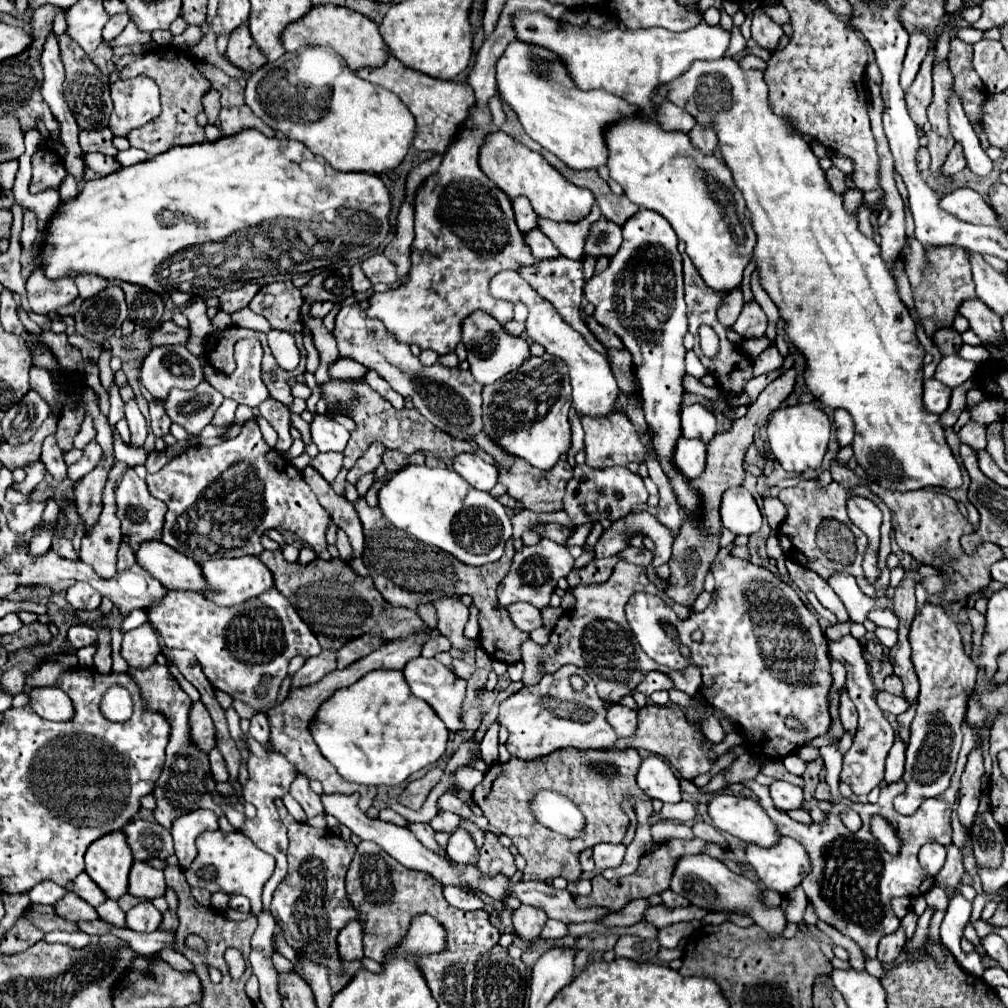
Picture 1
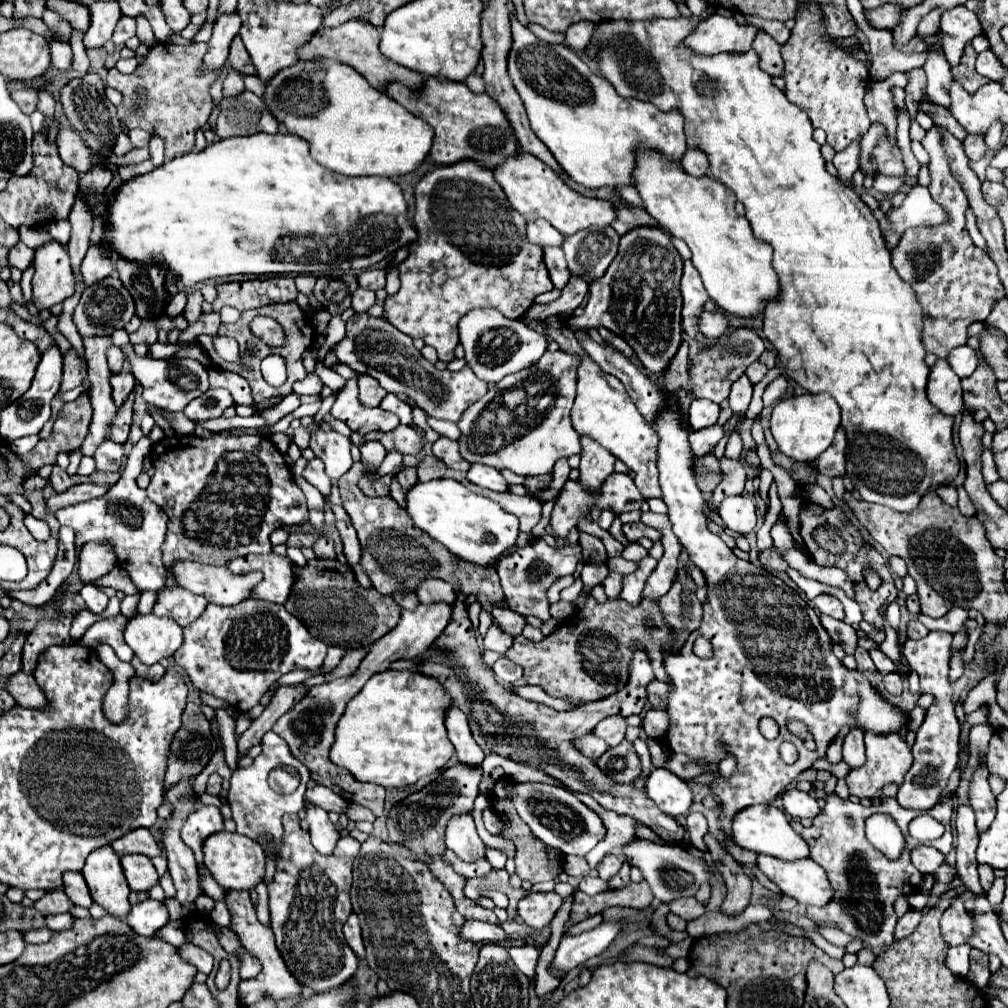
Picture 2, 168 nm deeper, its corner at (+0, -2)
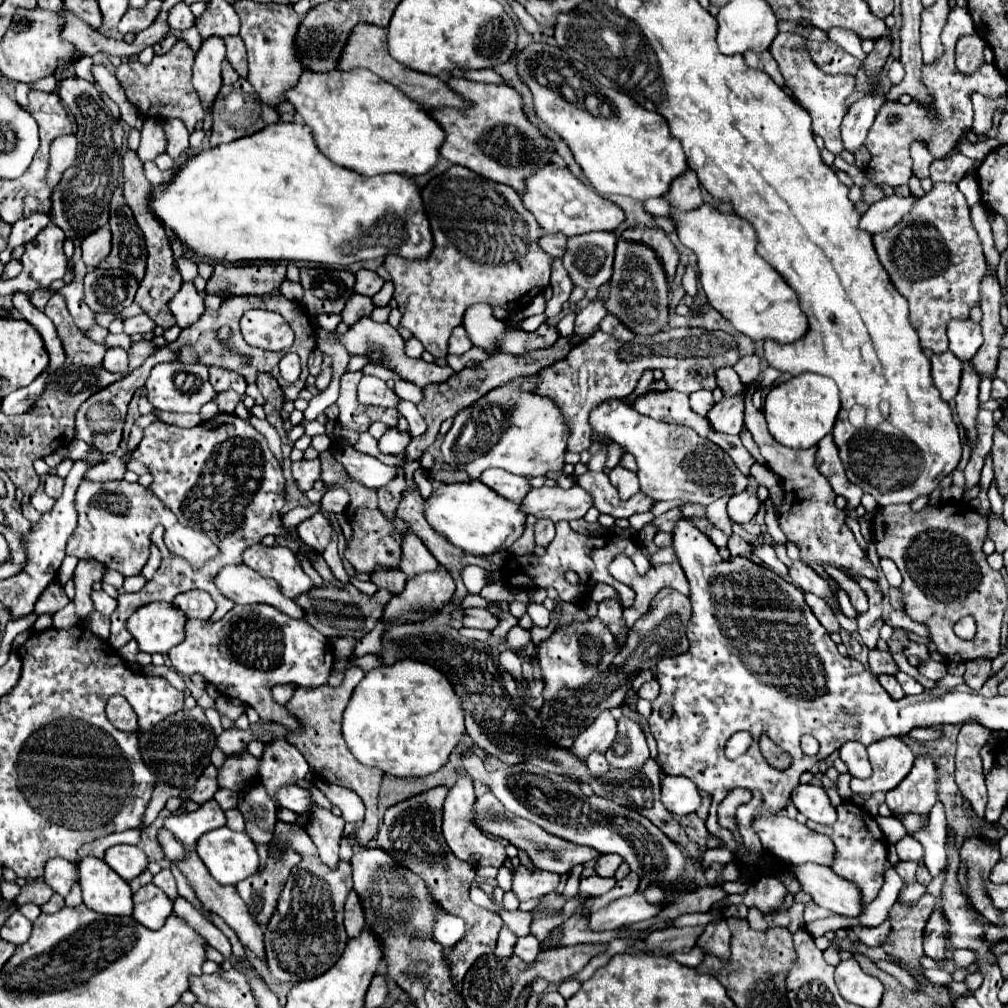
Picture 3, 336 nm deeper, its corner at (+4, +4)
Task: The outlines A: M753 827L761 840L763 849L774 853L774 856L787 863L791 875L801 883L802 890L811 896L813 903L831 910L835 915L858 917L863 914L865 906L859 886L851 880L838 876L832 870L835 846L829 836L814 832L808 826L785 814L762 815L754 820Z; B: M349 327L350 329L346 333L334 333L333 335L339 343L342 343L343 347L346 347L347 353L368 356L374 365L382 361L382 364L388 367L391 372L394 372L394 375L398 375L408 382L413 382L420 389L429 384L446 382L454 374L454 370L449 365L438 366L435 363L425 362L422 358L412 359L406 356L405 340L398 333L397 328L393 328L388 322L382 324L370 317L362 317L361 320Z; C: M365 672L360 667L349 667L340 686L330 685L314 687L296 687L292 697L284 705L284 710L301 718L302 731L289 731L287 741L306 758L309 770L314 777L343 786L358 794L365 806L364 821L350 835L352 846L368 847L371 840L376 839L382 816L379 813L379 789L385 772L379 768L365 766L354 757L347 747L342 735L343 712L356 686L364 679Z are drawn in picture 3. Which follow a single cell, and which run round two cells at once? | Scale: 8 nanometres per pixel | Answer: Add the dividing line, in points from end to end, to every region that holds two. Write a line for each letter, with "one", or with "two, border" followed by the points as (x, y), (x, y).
A: two, border (787, 863), (800, 864), (812, 862), (830, 867)
B: one
C: one

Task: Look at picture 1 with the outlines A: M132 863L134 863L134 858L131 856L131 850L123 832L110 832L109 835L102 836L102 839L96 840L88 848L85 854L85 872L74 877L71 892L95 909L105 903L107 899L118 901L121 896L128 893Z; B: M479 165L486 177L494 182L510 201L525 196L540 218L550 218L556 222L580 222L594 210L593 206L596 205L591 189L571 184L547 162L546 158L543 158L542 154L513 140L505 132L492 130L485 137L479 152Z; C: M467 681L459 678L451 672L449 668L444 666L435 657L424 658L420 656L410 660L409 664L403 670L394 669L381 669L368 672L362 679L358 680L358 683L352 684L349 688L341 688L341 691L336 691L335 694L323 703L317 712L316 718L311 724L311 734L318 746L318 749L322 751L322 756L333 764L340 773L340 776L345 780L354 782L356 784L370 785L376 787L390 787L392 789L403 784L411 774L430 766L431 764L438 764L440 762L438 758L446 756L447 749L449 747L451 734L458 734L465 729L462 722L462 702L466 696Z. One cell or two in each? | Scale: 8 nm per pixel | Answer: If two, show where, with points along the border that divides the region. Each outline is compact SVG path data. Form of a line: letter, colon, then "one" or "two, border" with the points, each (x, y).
A: two, border (85, 870), (85, 873), (97, 885), (106, 899)
B: one
C: two, border (400, 671), (403, 673), (410, 690), (431, 707), (450, 735)

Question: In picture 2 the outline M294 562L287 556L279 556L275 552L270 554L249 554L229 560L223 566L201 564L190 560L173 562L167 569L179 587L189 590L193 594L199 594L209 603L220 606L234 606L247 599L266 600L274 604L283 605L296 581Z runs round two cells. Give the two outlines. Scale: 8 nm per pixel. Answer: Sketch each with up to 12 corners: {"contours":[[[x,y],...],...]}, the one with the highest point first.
{"contours":[[[249,554],[225,566],[235,575],[261,572],[249,599],[283,605],[296,581],[287,556]],[[190,560],[167,569],[179,587],[209,603],[249,599],[261,572],[235,575],[225,565]]]}

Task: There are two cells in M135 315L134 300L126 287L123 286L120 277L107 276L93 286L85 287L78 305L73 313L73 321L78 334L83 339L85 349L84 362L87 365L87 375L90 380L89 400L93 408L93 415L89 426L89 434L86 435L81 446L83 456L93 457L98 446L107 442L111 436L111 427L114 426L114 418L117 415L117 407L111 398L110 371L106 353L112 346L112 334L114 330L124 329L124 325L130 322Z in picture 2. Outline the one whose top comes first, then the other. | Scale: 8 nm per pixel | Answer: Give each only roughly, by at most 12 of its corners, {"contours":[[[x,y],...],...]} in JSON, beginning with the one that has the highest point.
{"contours":[[[120,277],[85,287],[73,313],[83,338],[110,336],[135,315]],[[110,336],[83,338],[93,415],[81,446],[93,457],[117,415],[106,353]]]}

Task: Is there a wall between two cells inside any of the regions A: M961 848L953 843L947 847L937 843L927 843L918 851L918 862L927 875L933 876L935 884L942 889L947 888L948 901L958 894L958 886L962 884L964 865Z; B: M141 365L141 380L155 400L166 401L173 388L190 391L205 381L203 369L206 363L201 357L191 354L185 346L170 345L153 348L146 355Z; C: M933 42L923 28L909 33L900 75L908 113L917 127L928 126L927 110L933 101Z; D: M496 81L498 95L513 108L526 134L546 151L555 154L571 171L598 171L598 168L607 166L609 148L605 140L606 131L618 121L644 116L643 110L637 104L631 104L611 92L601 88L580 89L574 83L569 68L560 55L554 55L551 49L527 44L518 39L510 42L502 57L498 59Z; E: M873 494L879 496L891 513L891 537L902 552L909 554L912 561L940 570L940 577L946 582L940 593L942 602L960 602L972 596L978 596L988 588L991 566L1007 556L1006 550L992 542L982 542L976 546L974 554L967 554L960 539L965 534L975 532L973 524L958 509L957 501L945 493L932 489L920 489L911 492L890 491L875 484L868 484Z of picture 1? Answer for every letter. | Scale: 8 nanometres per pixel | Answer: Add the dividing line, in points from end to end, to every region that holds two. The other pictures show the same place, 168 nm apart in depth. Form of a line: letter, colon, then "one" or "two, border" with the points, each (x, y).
A: two, border (947, 847), (946, 857), (935, 877)
B: one
C: two, border (932, 47), (926, 52), (914, 79), (905, 91)
D: one
E: one

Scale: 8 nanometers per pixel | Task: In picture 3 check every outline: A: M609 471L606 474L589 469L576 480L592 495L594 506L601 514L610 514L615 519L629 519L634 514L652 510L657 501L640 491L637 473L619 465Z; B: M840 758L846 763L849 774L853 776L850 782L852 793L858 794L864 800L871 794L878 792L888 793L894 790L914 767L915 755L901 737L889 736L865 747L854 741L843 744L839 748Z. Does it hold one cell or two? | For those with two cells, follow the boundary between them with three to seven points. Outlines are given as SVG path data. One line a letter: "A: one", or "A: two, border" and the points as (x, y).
A: two, border (609, 474), (609, 482), (622, 499), (627, 499), (639, 491)
B: two, border (867, 747), (866, 754), (871, 772), (864, 779), (853, 778)

